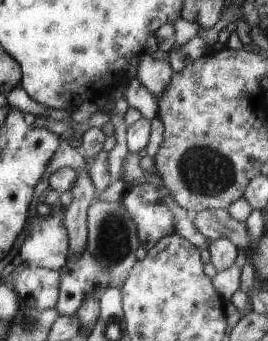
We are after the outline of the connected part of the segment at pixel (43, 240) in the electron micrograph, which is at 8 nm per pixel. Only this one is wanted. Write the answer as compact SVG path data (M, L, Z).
M54 209L50 217L34 219L25 233L18 260L25 267L58 271L68 257L69 235L62 223L62 209Z

